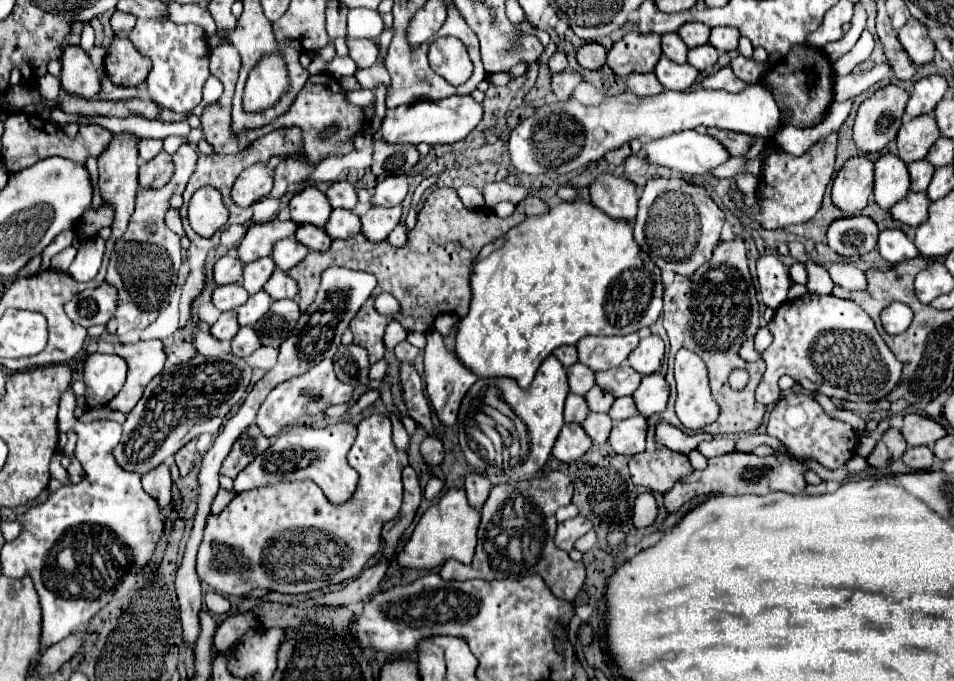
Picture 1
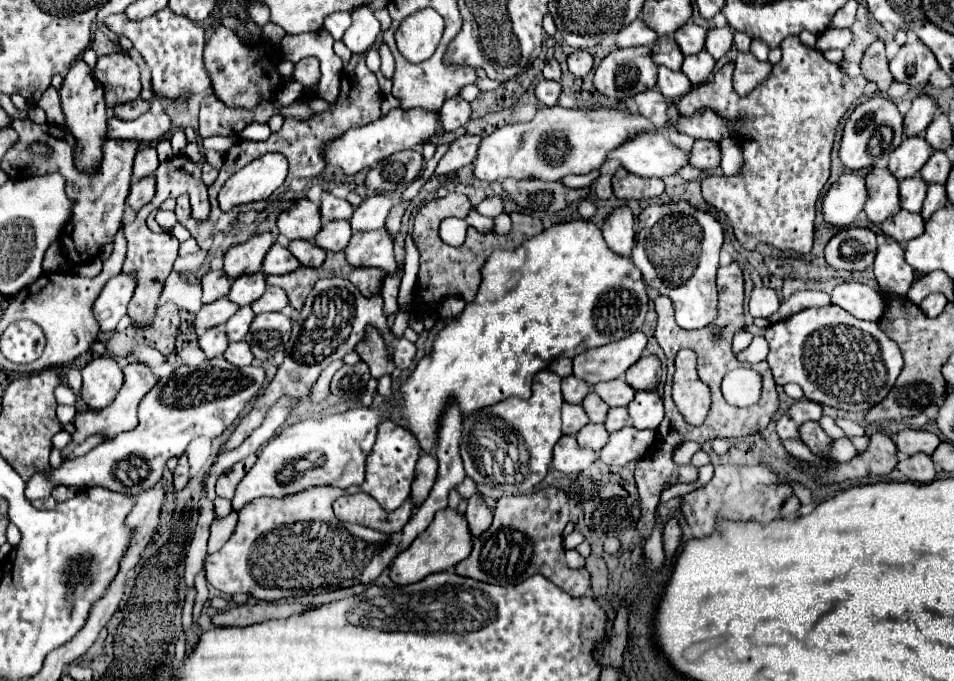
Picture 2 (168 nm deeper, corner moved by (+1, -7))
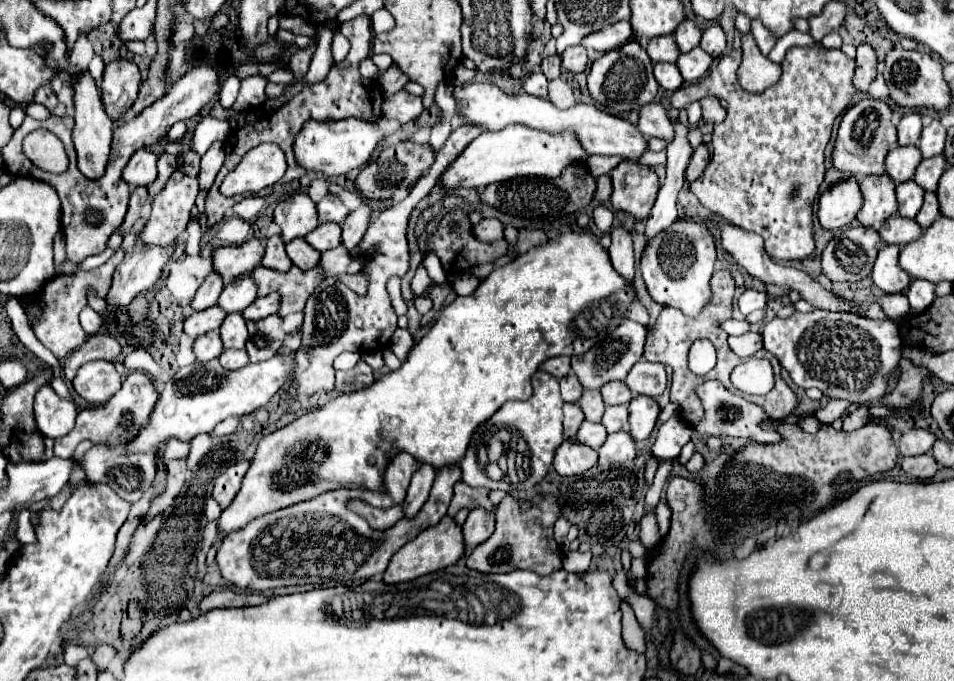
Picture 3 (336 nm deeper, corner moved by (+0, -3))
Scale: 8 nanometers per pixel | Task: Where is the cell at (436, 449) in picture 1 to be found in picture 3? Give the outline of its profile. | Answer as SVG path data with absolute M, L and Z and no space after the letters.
M421 464L417 468L417 472L413 474L411 478L411 484L409 484L409 490L407 490L407 496L403 500L403 512L405 512L405 518L413 518L421 506L425 504L427 496L429 496L429 490L433 486L433 480L435 480L435 472L433 472L433 466L429 464Z

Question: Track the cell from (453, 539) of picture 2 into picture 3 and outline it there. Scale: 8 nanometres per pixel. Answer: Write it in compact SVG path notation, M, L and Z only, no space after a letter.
M443 516L437 526L427 528L415 540L405 544L397 554L393 554L393 558L389 560L389 566L383 574L383 582L385 584L409 582L413 578L419 578L419 576L425 576L425 574L431 574L431 572L437 572L441 568L455 564L463 554L465 554L465 544L463 544L461 526L457 526L451 516Z

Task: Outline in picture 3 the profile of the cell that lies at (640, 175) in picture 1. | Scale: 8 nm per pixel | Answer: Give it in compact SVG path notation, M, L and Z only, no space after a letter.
M621 162L611 172L611 178L613 208L631 214L637 220L647 218L659 190L657 174L649 166L641 166L637 162Z

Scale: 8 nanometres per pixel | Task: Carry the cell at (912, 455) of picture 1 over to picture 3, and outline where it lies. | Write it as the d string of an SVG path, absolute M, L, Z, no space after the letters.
M929 454L903 458L901 466L903 466L905 474L915 476L917 480L929 480L929 478L933 478L933 476L935 476L935 472L937 472L937 462L935 462Z

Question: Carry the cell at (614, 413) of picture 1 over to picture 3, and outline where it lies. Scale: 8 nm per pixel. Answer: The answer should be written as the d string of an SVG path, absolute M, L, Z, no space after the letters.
M607 406L605 416L603 416L603 426L607 428L609 434L619 432L619 430L627 430L627 406Z

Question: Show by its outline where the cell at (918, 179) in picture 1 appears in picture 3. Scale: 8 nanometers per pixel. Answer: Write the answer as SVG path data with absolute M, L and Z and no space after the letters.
M903 182L897 186L897 202L899 202L899 216L915 218L921 204L923 204L923 190L913 182Z

